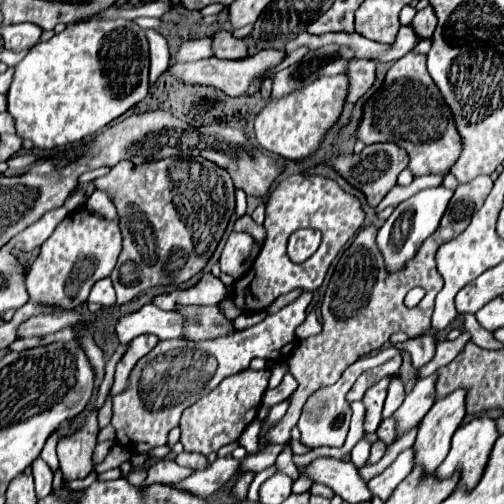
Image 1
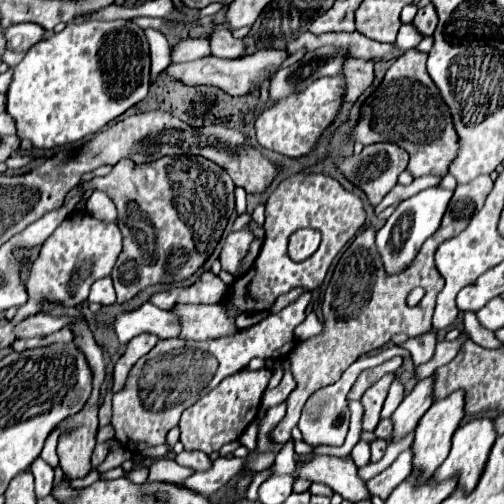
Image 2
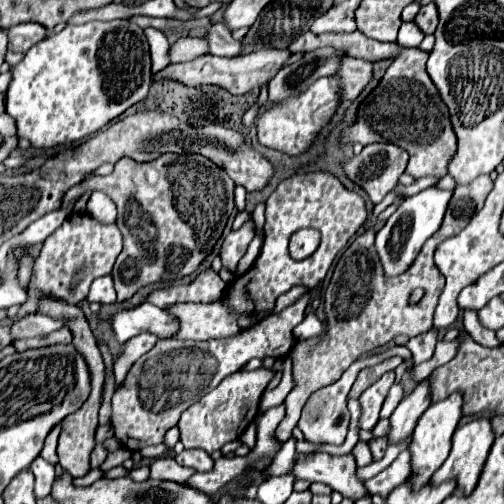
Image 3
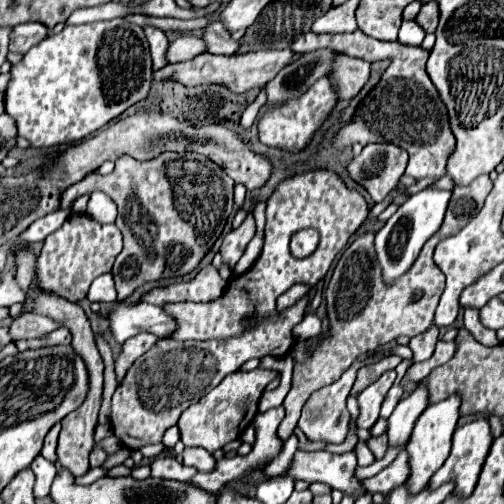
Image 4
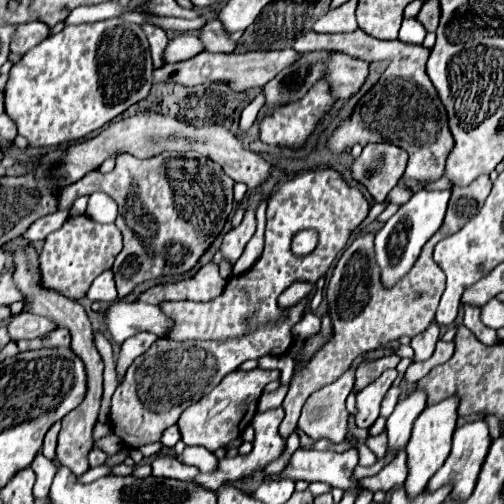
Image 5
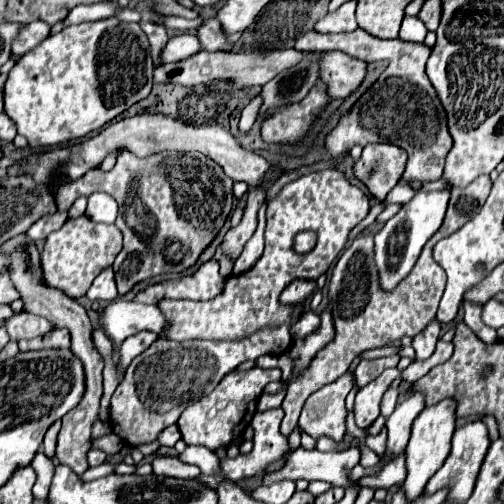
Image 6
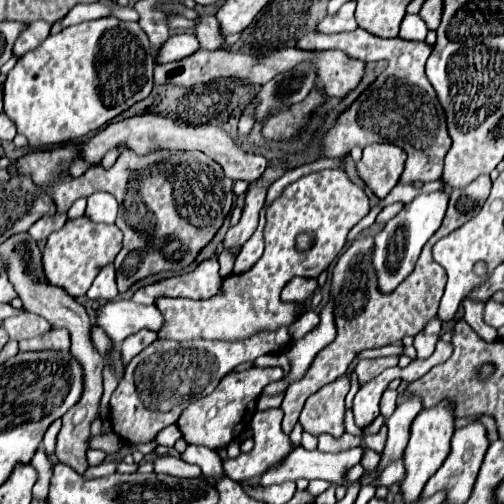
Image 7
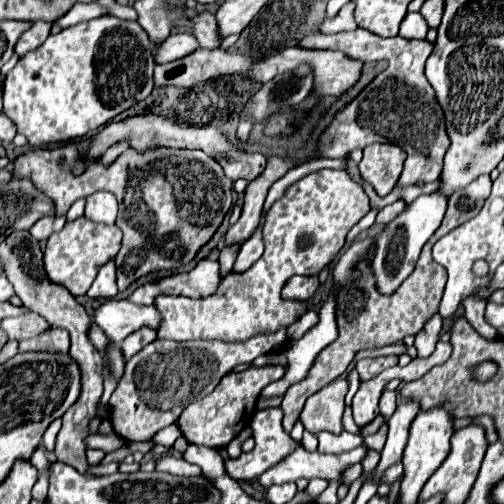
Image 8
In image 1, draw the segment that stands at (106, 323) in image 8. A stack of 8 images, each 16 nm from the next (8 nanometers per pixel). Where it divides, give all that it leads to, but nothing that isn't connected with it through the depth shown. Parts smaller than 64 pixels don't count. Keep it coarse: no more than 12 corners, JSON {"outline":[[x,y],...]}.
{"outline":[[148,304],[122,316],[116,334],[122,344],[154,334],[182,338],[182,314]]}

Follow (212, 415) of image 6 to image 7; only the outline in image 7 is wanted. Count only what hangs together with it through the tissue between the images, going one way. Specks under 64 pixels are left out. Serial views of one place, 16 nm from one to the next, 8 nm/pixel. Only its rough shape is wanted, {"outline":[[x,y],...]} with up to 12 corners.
{"outline":[[282,368],[230,372],[192,402],[186,444],[218,450],[250,424],[264,386]]}

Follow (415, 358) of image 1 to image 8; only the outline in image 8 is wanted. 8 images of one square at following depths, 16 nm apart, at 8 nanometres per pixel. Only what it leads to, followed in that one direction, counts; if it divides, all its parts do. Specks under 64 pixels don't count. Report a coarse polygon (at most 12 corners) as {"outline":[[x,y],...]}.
{"outline":[[436,314],[416,334],[414,346],[418,358],[434,352],[440,336],[442,320]]}

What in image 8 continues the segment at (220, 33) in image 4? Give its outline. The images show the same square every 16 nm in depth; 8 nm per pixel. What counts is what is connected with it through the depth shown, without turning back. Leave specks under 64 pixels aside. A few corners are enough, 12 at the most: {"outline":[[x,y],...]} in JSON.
{"outline":[[210,12],[192,18],[192,32],[202,48],[222,44],[216,18]]}

